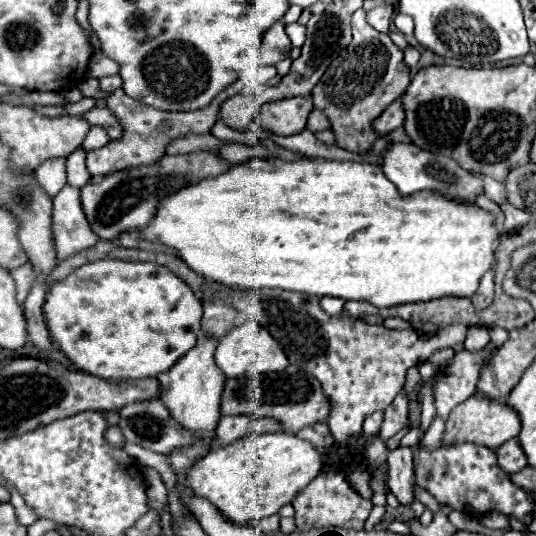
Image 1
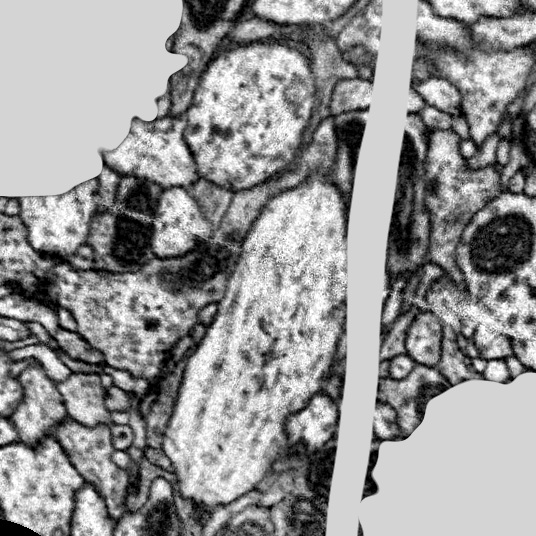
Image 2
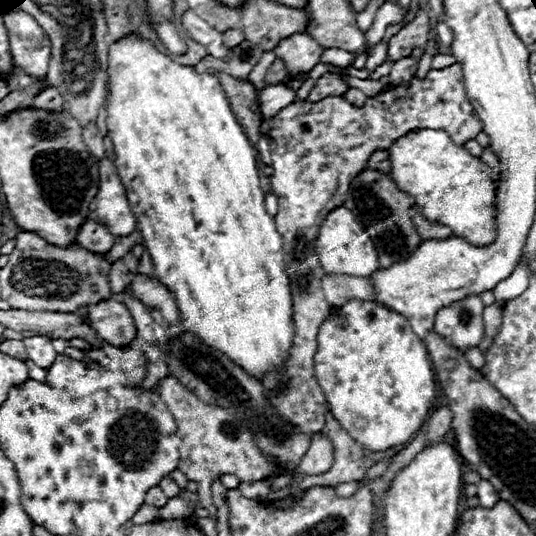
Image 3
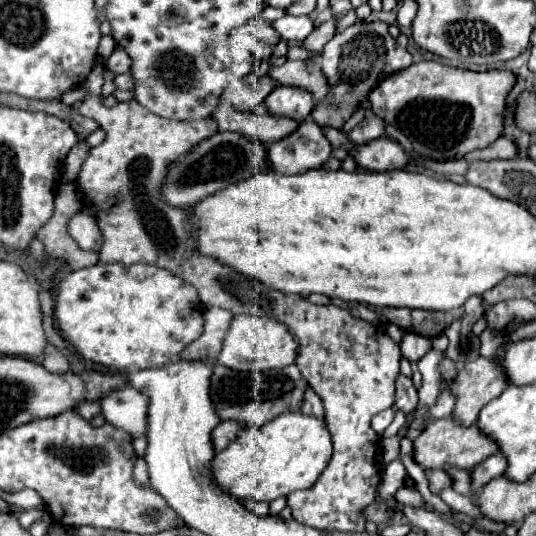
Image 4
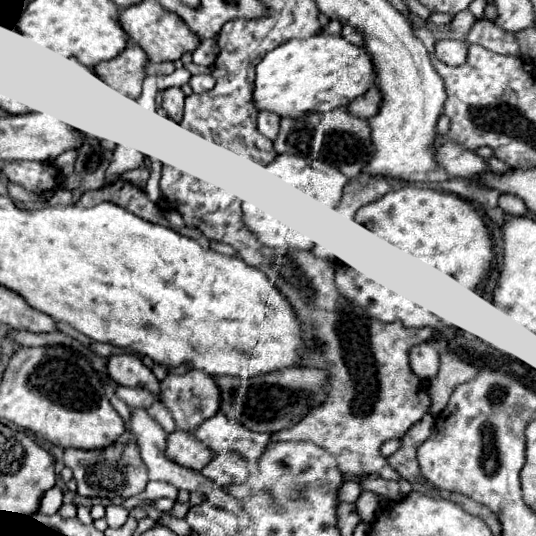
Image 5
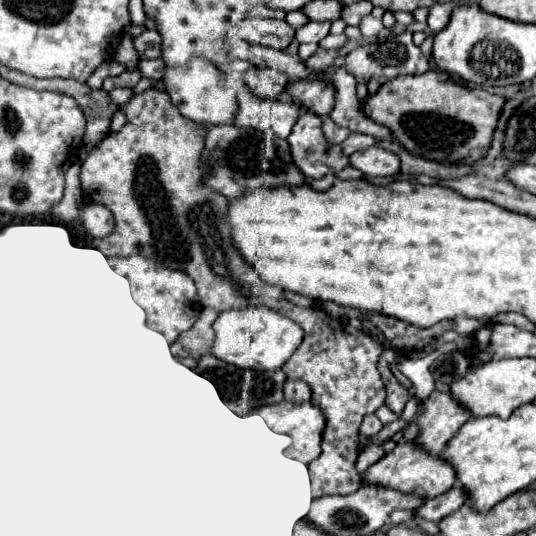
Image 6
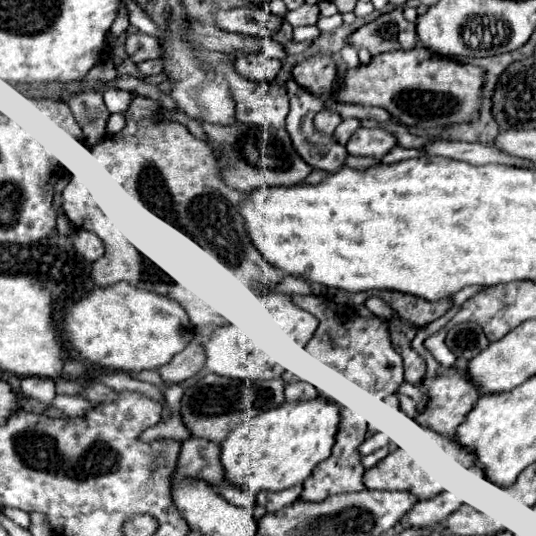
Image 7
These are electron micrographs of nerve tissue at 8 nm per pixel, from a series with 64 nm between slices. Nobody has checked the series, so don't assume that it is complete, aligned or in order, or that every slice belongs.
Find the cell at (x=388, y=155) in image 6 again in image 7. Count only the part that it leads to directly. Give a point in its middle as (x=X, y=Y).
(x=375, y=143)

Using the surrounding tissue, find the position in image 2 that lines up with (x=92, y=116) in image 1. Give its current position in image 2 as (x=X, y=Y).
(x=491, y=153)

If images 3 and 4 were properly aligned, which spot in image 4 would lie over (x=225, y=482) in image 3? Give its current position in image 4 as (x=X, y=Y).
(x=96, y=134)

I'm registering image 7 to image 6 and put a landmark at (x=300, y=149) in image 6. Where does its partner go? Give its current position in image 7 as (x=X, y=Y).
(x=297, y=139)

